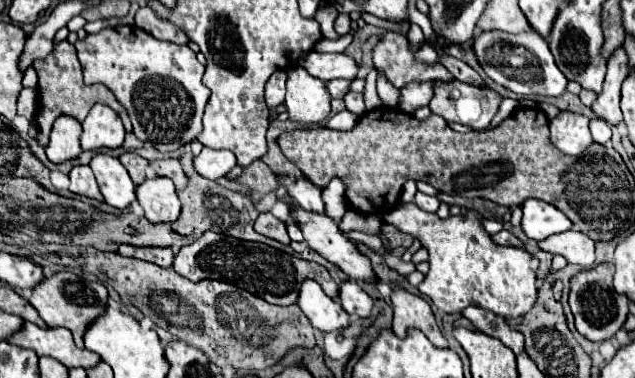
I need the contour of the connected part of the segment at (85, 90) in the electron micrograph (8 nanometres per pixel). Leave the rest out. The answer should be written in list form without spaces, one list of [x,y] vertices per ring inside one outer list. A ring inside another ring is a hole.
[[[62,41],[54,47],[54,51],[46,57],[46,59],[36,59],[36,63],[32,65],[38,73],[38,89],[36,89],[36,97],[38,97],[38,103],[36,103],[36,125],[38,125],[38,131],[48,137],[50,135],[50,129],[52,129],[52,123],[60,117],[60,115],[68,115],[68,117],[74,117],[78,119],[80,123],[84,121],[84,117],[88,115],[90,107],[94,103],[104,103],[108,105],[110,109],[114,109],[120,119],[124,121],[124,127],[126,131],[132,131],[132,125],[130,125],[130,119],[126,115],[126,109],[118,103],[118,99],[112,95],[112,91],[104,85],[84,85],[82,81],[82,69],[80,69],[80,63],[76,59],[76,49],[74,45],[70,45],[68,41]]]

